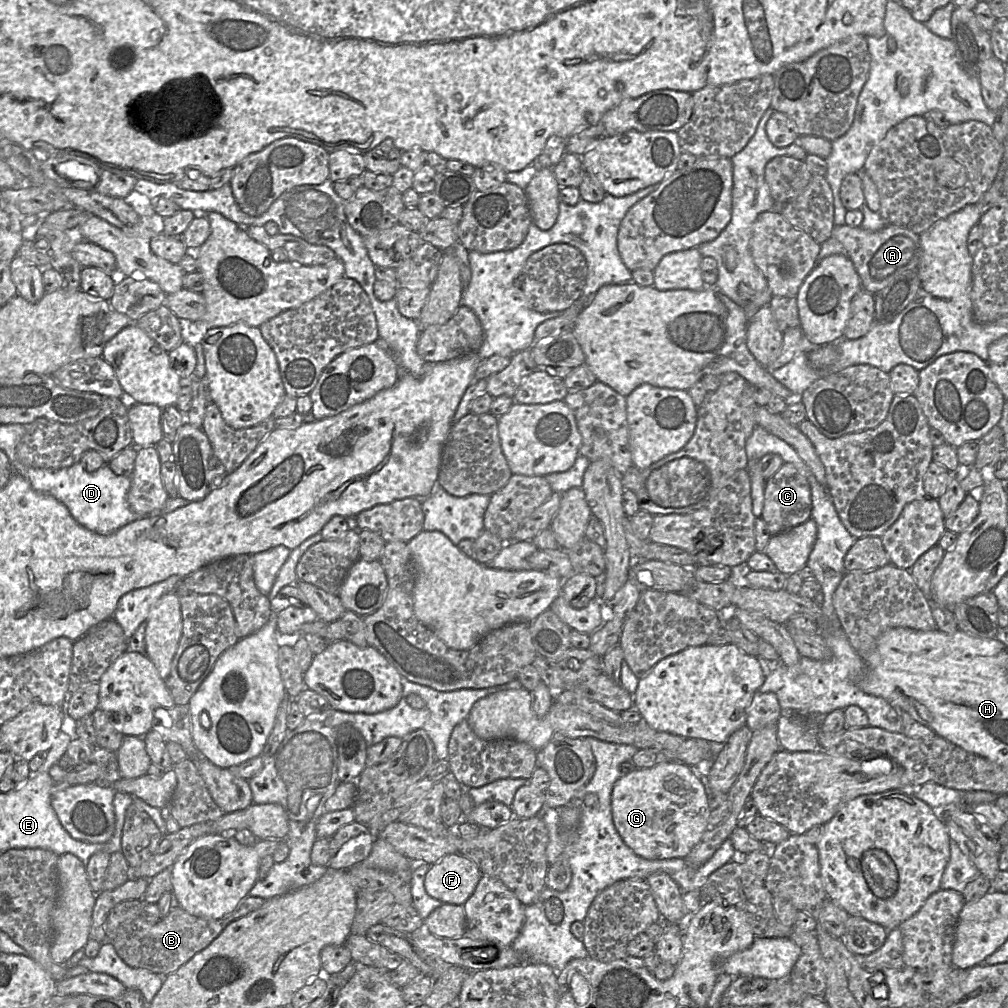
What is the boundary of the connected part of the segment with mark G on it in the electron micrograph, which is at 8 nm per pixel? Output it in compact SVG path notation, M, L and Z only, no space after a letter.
M680 762L637 768L621 776L611 793L616 830L638 856L648 860L684 859L709 829L709 803L698 774Z

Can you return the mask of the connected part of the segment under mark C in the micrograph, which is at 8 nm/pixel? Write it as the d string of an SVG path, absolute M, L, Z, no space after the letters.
M784 463L766 481L762 519L771 536L796 527L811 517L812 501L808 480L791 463Z

